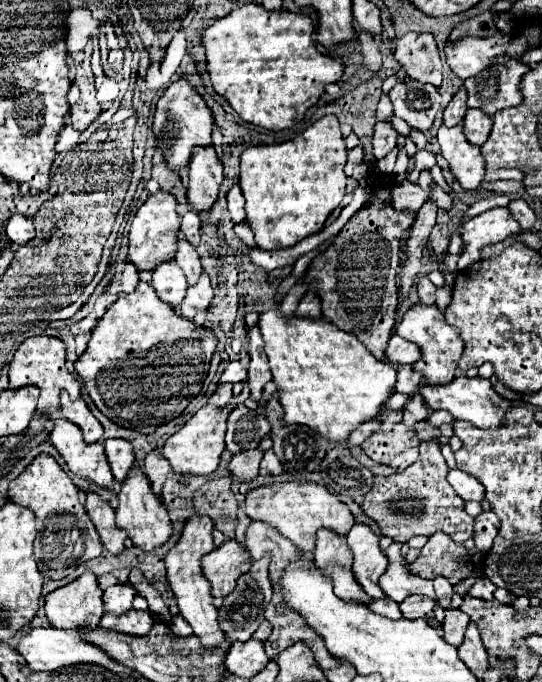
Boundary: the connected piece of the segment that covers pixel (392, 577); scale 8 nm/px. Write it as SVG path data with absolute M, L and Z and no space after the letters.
M392 543L384 553L388 557L388 567L382 573L378 585L382 587L382 591L386 593L386 597L390 597L396 603L402 603L408 595L426 595L426 597L434 597L434 585L428 579L422 579L414 573L408 571L406 561L400 553L402 545L400 543Z

